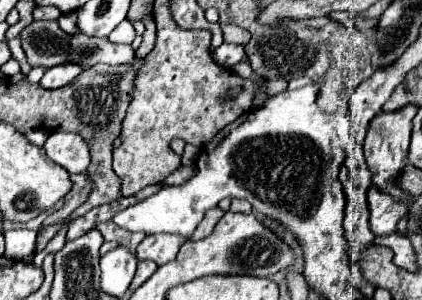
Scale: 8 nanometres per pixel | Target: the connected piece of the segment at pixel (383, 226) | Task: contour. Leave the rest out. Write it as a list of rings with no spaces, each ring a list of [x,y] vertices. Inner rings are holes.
[[[376,188],[368,190],[368,210],[370,210],[370,230],[374,236],[388,236],[396,232],[398,218],[406,212],[406,204],[392,200],[390,196],[378,192]]]

